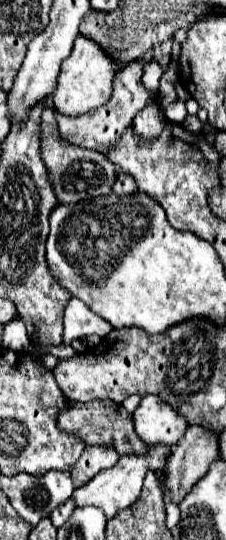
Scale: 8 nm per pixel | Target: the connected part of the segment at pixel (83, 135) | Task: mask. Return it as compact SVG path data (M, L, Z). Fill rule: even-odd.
M132 61L132 63L124 65L116 73L114 91L112 91L112 97L106 103L106 107L94 109L92 113L80 115L78 119L70 119L66 115L56 115L60 137L66 139L72 145L78 145L78 147L84 147L84 149L92 149L92 151L98 151L104 157L108 157L108 151L120 141L124 131L132 125L136 113L142 111L148 105L158 103L158 93L146 89L146 85L142 83L142 75L144 75L144 63L142 61Z

